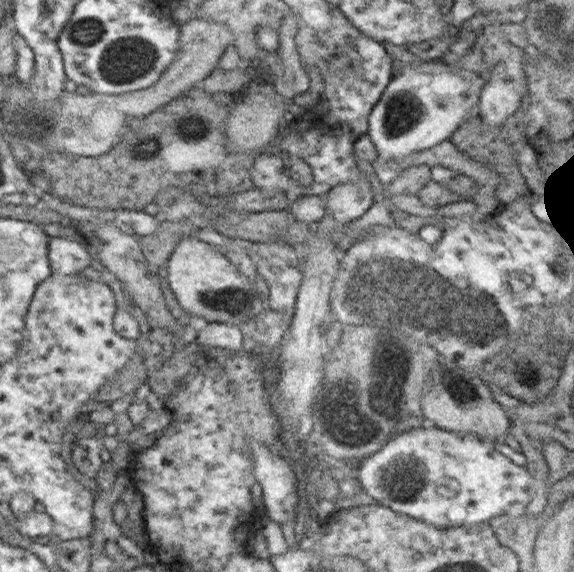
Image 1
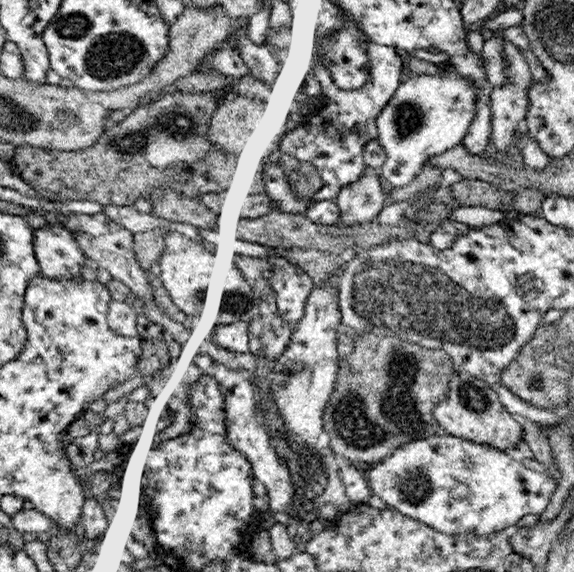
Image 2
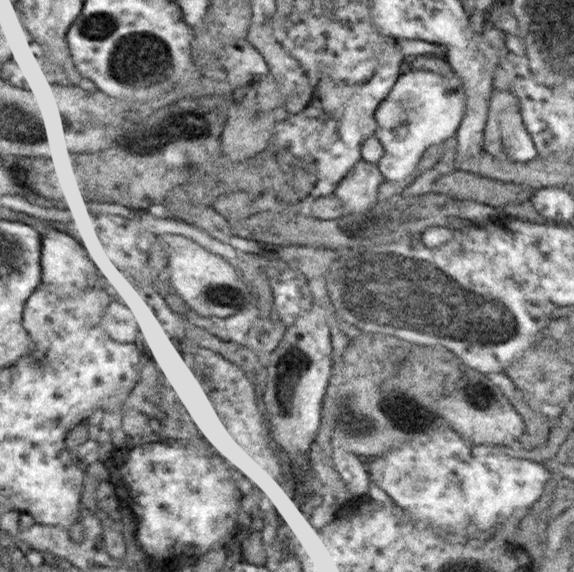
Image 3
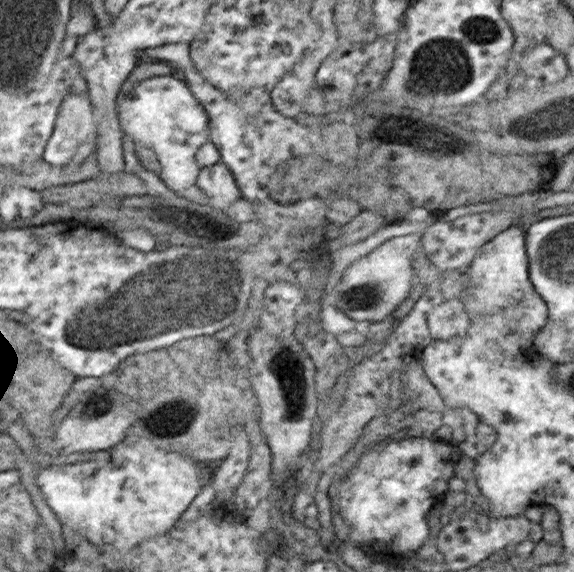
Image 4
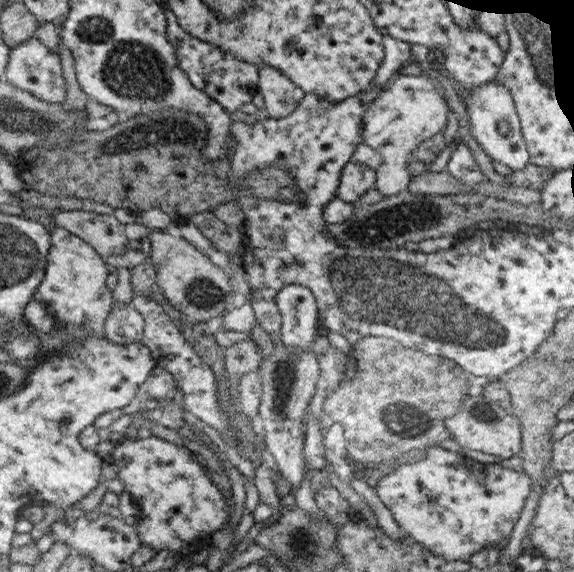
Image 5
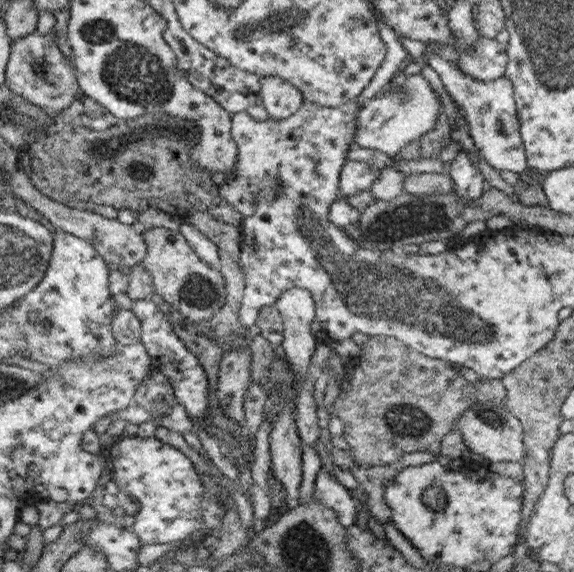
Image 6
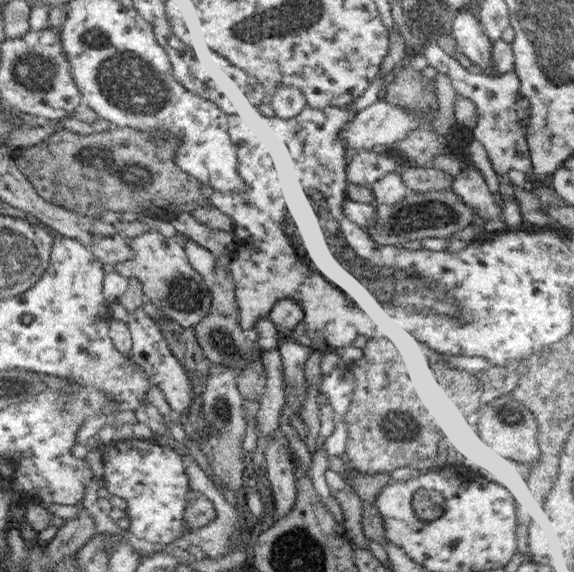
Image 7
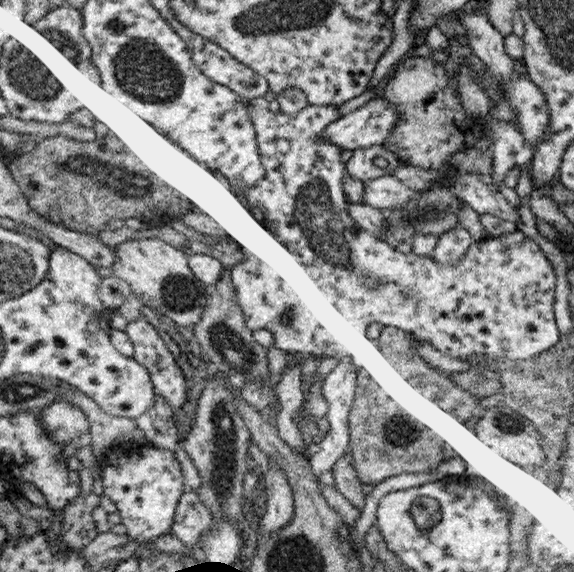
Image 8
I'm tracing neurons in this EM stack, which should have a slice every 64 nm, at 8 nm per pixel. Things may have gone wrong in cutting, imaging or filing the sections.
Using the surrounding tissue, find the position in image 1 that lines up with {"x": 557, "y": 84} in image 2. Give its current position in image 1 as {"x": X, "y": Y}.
{"x": 547, "y": 80}

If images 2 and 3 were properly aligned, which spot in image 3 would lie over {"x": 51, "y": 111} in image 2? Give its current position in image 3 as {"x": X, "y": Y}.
{"x": 74, "y": 113}

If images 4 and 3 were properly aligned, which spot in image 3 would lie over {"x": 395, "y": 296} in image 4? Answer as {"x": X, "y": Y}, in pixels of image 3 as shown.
{"x": 184, "y": 293}

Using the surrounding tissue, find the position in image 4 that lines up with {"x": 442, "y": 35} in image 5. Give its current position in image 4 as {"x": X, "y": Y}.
{"x": 131, "y": 35}

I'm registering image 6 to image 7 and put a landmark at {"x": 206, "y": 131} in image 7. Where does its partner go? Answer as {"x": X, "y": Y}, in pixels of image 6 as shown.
{"x": 212, "y": 127}

